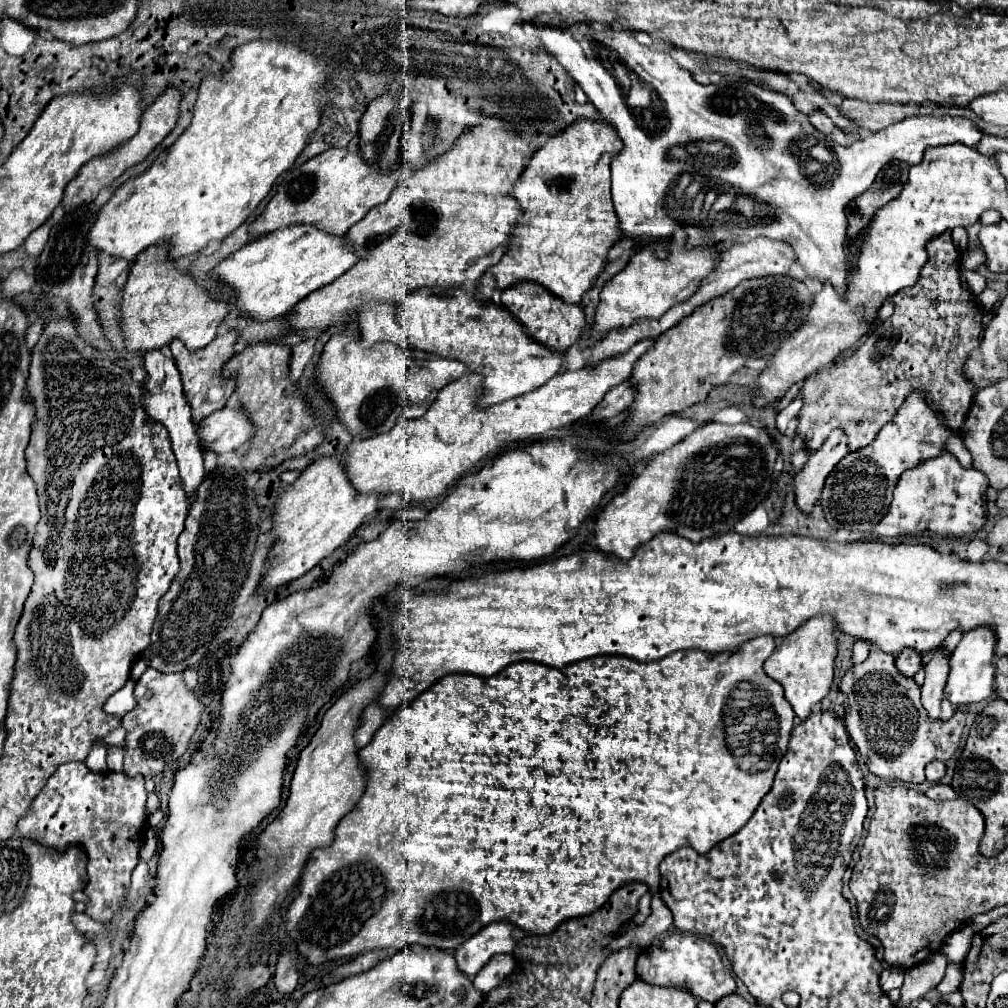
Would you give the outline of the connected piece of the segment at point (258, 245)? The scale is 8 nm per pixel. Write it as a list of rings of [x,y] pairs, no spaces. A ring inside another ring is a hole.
[[[288,225],[250,241],[226,257],[212,271],[212,277],[236,289],[238,307],[244,315],[266,321],[286,315],[306,295],[322,289],[356,263],[358,255],[346,235],[326,233],[316,225]]]

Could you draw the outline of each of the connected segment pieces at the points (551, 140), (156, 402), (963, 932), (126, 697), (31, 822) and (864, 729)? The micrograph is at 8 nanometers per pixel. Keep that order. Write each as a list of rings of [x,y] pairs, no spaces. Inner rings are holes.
[[[604,119],[574,121],[570,129],[548,137],[548,141],[532,155],[528,169],[516,183],[512,195],[518,199],[524,215],[514,229],[514,243],[498,265],[490,267],[478,285],[478,297],[492,299],[494,289],[506,289],[518,281],[538,281],[550,293],[568,303],[580,303],[582,295],[594,285],[606,267],[608,251],[622,241],[618,215],[610,201],[610,163],[622,149],[618,131]]]
[[[152,349],[146,351],[144,355],[144,367],[150,375],[148,383],[144,385],[144,409],[148,411],[148,415],[162,423],[168,431],[170,431],[170,439],[172,439],[172,449],[174,455],[178,459],[178,469],[180,469],[180,477],[184,481],[184,491],[188,497],[194,495],[194,489],[200,485],[202,477],[204,477],[204,459],[202,459],[202,447],[198,441],[198,433],[196,427],[192,423],[192,413],[190,413],[190,405],[184,399],[182,393],[182,381],[180,381],[180,373],[174,365],[174,359],[164,351],[164,349]]]
[[[964,925],[962,929],[954,931],[950,937],[946,937],[944,945],[942,945],[942,953],[948,957],[948,961],[956,963],[956,961],[964,961],[966,953],[970,951],[970,941],[974,937],[974,931],[970,925]]]
[[[132,679],[126,681],[126,685],[122,689],[118,689],[118,693],[112,693],[110,699],[104,705],[104,711],[108,715],[126,715],[128,711],[132,711],[136,707],[136,699],[132,695]]]
[[[64,763],[48,779],[46,787],[34,799],[26,817],[18,821],[20,837],[34,839],[56,851],[64,851],[68,845],[80,843],[88,853],[88,885],[86,885],[86,915],[96,921],[110,921],[120,907],[124,893],[130,887],[130,875],[138,865],[140,831],[146,823],[146,789],[142,777],[126,777],[124,773],[92,773],[86,763]]]
[[[872,647],[866,661],[846,671],[840,683],[840,689],[846,693],[846,727],[860,757],[874,775],[920,785],[926,781],[926,763],[934,759],[948,761],[958,751],[968,709],[956,707],[950,721],[926,721],[926,709],[922,709],[920,701],[920,685],[910,677],[902,677],[894,661],[896,657],[892,653],[882,653],[882,649]],[[890,687],[896,687],[896,691],[890,691]]]

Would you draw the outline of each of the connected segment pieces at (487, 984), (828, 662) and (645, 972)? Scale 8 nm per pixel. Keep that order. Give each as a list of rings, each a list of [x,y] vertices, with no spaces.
[[[502,953],[502,955],[494,955],[474,977],[474,987],[482,993],[492,991],[494,987],[500,985],[500,981],[504,977],[508,977],[512,971],[516,969],[516,959],[510,953]]]
[[[814,617],[800,625],[794,633],[780,639],[776,651],[764,663],[764,671],[782,683],[784,695],[800,719],[806,719],[814,705],[828,695],[838,655],[836,631],[838,629],[834,629],[834,621],[830,621],[830,617]]]
[[[672,933],[666,939],[658,941],[658,945],[652,945],[650,949],[642,951],[636,961],[636,973],[638,973],[638,979],[642,979],[650,985],[672,987],[672,985],[686,983],[696,997],[702,997],[710,1003],[716,1003],[718,999],[722,999],[730,993],[736,993],[736,981],[722,965],[722,959],[720,959],[716,947],[710,941],[700,939],[696,935]]]

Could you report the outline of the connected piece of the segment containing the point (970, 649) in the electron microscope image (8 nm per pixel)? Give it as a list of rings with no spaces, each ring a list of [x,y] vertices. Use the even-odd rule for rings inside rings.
[[[978,627],[964,633],[950,657],[950,675],[944,695],[952,705],[970,705],[988,699],[994,693],[994,629]]]

